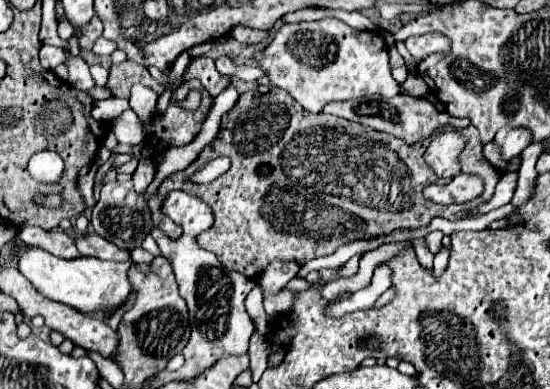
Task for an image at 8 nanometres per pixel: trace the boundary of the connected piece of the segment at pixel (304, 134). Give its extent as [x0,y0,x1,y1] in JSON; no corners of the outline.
[148,87,502,281]

